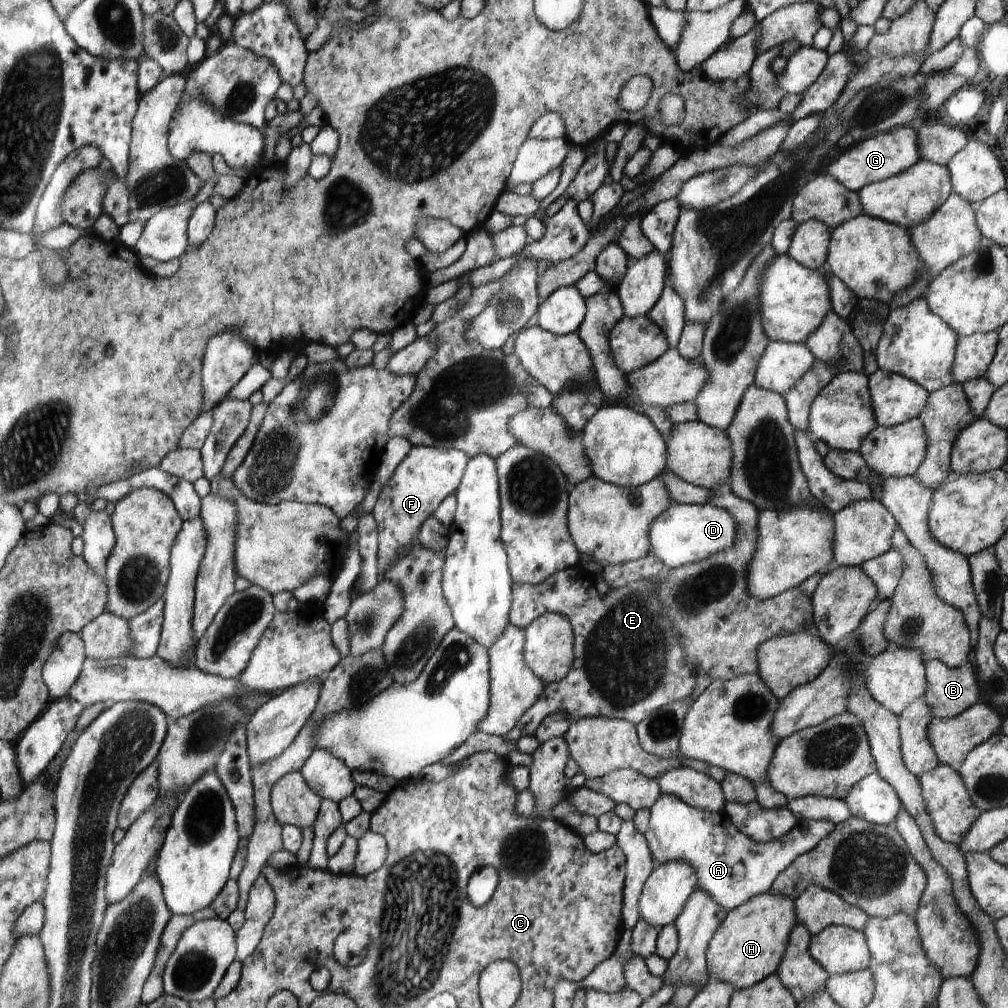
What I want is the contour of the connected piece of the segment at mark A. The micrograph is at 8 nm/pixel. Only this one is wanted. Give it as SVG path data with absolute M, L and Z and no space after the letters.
M662 795L649 811L646 838L653 862L656 866L683 861L696 870L696 889L706 891L724 911L745 905L753 897L770 892L779 875L786 871L796 858L811 853L821 841L835 830L835 823L826 820L799 818L798 824L785 837L768 843L748 839L731 822L725 812L708 811L692 807L674 795Z

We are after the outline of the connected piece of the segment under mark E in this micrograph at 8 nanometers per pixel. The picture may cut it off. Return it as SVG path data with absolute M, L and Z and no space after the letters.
M580 566L552 574L547 581L540 582L540 585L532 585L529 583L514 584L514 601L512 602L510 613L510 623L512 626L525 630L540 615L553 613L560 614L566 619L572 618L572 628L574 628L574 660L572 664L572 674L568 674L568 678L547 684L546 692L544 692L543 696L540 697L538 701L534 702L527 713L525 713L517 722L518 727L522 730L522 736L534 736L539 723L542 722L544 718L554 715L554 712L563 713L572 721L578 721L584 718L601 717L606 719L623 719L627 722L634 723L637 726L641 721L643 721L644 717L654 713L656 710L659 710L672 702L677 702L691 696L696 684L698 684L698 675L691 668L690 664L688 664L687 656L683 654L683 644L677 638L679 635L675 632L674 624L672 624L671 619L668 619L665 616L667 613L666 607L659 602L658 595L655 594L656 591L657 580L647 579L624 585L619 588L613 588L610 586L609 592L606 596L600 596L594 586L592 577Z

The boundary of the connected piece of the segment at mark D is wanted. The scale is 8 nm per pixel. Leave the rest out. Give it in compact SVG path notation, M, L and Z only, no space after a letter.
M672 502L650 528L651 548L648 555L656 556L665 569L698 563L731 549L736 542L736 522L730 512L708 504L686 505Z

